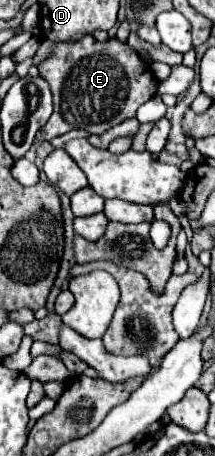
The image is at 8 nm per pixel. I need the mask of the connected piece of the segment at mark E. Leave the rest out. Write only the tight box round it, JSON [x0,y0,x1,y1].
[37,36,155,140]

